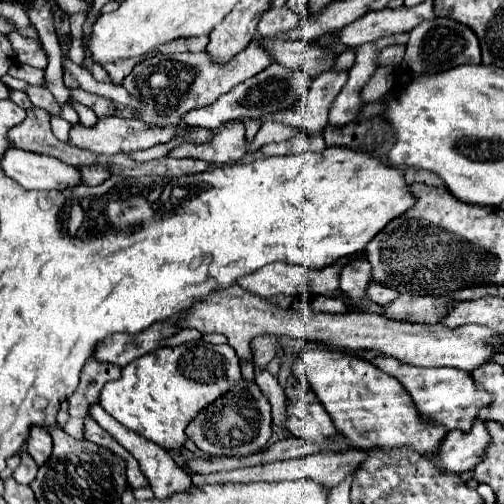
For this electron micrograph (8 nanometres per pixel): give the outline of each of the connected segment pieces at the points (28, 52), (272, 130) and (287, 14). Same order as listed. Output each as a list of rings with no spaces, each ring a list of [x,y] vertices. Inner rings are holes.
[[[18,32],[8,34],[8,40],[12,44],[12,50],[14,50],[18,62],[30,64],[34,68],[46,68],[48,60],[46,60],[44,50],[38,46],[38,42],[30,42],[30,38],[20,36]]]
[[[265,122],[257,132],[254,140],[248,143],[247,153],[253,154],[265,144],[287,140],[297,133],[299,133],[299,130],[296,128],[278,122]]]
[[[288,6],[270,8],[258,24],[258,34],[260,36],[276,36],[282,32],[290,32],[296,26],[300,26],[304,20],[296,10],[292,10]]]

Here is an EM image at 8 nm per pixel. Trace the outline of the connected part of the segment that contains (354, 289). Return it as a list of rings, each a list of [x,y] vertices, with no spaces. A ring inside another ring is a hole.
[[[366,256],[362,258],[352,258],[340,274],[340,288],[352,298],[364,298],[366,296],[366,286],[370,284],[370,262]]]

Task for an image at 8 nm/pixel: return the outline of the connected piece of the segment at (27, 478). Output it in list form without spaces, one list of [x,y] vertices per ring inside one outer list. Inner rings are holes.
[[[24,452],[22,454],[22,464],[14,470],[14,480],[20,482],[20,484],[30,484],[36,478],[36,470],[38,470],[36,462]]]

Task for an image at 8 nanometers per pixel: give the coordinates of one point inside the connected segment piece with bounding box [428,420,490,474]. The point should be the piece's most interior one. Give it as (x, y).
(458, 452)

